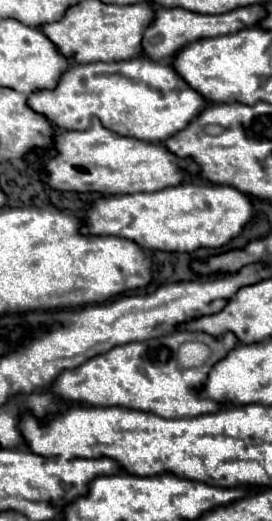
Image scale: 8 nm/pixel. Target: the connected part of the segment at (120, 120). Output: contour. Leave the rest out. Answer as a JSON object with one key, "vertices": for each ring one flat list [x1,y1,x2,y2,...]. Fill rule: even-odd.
{"vertices":[[136,56,136,58,126,60,126,62,74,64,74,66,70,66,70,70,62,76,62,80,60,80,60,84,58,84,56,90,40,90,40,92,30,94,30,96,28,96,28,106,30,106,32,110,36,110,38,114,44,114,44,116,46,116,56,128,60,128,60,130,88,130,88,128,92,126,92,120,100,120,100,124,102,124,104,128,108,128,108,130,112,130,112,132,116,132,116,134,128,134,128,136,132,136,132,138,144,138,144,140,148,140,148,142,164,142,164,140,172,138,174,134,178,134,180,130,184,130,184,128,208,106,208,102,206,102,194,88,190,88,190,86,184,82,184,78,174,70,172,64,168,64,168,62,156,62,156,60,150,60,150,58,146,58,146,56]]}

